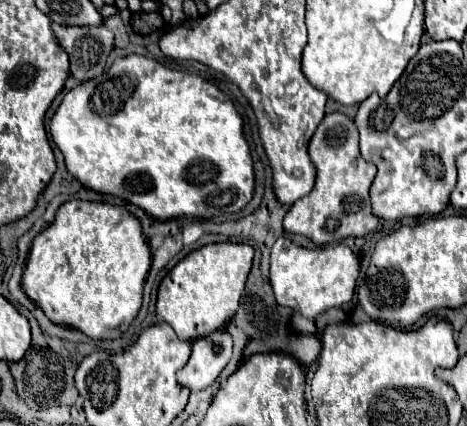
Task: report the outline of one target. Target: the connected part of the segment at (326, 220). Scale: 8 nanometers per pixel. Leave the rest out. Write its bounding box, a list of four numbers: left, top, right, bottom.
[284,111,378,245]

